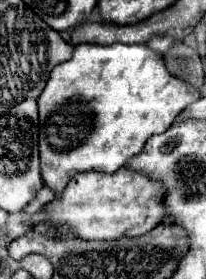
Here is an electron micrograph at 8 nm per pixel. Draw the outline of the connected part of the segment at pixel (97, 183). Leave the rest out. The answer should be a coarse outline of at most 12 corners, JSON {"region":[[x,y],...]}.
{"region":[[77,173],[41,209],[81,241],[139,237],[165,219],[157,183]]}

